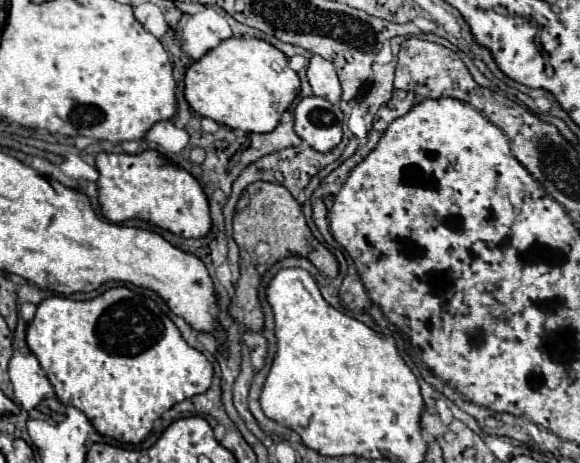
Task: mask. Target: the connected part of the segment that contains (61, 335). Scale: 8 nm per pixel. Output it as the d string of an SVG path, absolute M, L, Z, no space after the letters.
M125 286L109 288L105 294L93 298L93 300L69 300L69 298L59 298L59 296L53 296L53 298L43 300L37 306L37 312L35 312L33 320L27 326L27 346L37 356L41 368L47 372L47 378L53 384L57 398L63 404L77 406L89 418L89 422L93 424L93 428L99 434L109 436L109 438L113 438L117 442L123 442L123 444L141 444L149 436L149 432L153 428L153 422L157 418L161 418L161 414L165 410L169 410L173 404L177 404L177 402L181 402L185 398L191 398L191 396L197 396L197 394L207 392L209 386L211 386L211 380L213 380L213 366L209 364L209 360L199 350L187 346L187 342L181 338L177 326L161 310L161 306L147 292L143 292L143 290L131 290L131 288L125 288Z

